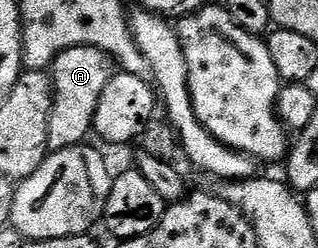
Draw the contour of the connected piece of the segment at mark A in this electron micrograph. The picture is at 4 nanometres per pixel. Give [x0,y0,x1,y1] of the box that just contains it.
[47,46,117,152]

